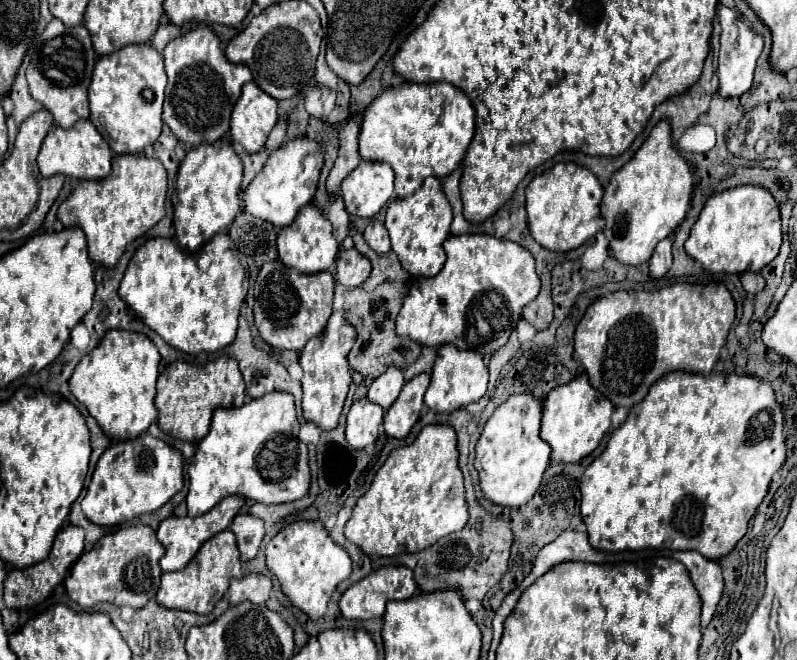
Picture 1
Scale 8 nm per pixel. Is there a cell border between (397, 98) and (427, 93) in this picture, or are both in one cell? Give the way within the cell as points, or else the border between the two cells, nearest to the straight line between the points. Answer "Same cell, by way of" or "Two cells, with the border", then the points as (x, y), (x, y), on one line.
Same cell, by way of (412, 92)

